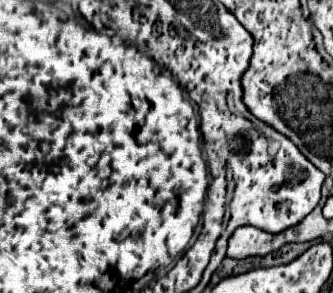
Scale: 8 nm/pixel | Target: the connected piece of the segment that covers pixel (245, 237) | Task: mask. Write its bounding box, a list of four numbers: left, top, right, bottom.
[227,225,287,259]

